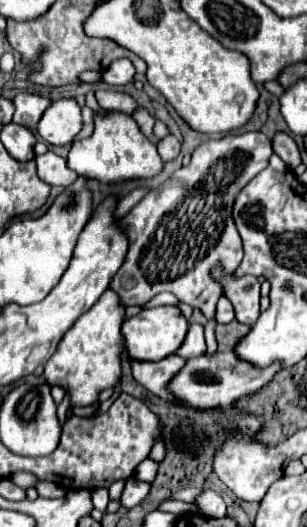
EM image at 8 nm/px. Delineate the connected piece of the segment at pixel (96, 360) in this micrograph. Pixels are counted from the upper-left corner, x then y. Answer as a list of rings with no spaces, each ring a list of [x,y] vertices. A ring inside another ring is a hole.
[[[105,290],[101,300],[85,312],[85,316],[79,316],[77,324],[67,332],[67,336],[61,340],[55,356],[53,356],[53,386],[63,386],[71,392],[71,406],[87,406],[97,402],[97,394],[105,388],[113,388],[115,382],[121,376],[121,354],[125,354],[125,338],[121,334],[121,326],[125,322],[125,306],[121,304],[115,290]]]

